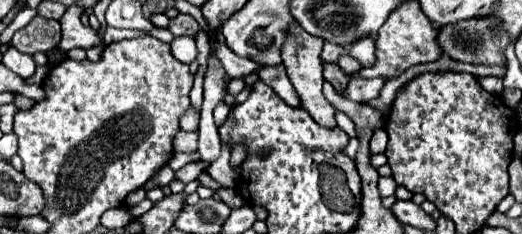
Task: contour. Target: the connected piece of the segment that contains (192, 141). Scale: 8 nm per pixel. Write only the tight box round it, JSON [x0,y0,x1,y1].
[173,130,197,152]

